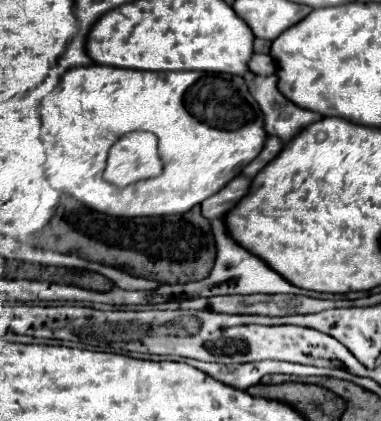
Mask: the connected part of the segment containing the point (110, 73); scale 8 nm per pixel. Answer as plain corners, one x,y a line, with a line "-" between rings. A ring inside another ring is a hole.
90,64
90,66
78,66
68,70
62,78
60,78
60,88
56,86
44,100
42,100
42,142
46,146
46,178
50,182
52,188
56,188
62,194
68,194
72,198
76,198
78,202
86,204
92,210
98,210
102,214
110,214
110,216
118,216
118,218
138,218
138,216
170,216
170,214
184,214
188,210
192,210
196,204
202,204
206,198
210,198
212,194
216,194
218,190
222,190
232,178
240,176
240,172
260,154
260,150
264,148
264,140
266,140
266,128
264,128
264,114
260,110
260,106
256,104
254,96
250,94
246,82
242,76
232,76
232,74
218,74
218,72
134,72
134,70
122,70
122,68
112,68
112,66
98,66
98,64
-
134,130
144,130
144,132
152,132
158,136
158,150
162,156
162,174
156,178
148,178
148,180
138,180
134,184
128,184
124,188
118,188
110,182
106,182
102,178
102,172
106,168
106,156
108,150
112,148
112,144
118,142
118,138
122,138
128,132

